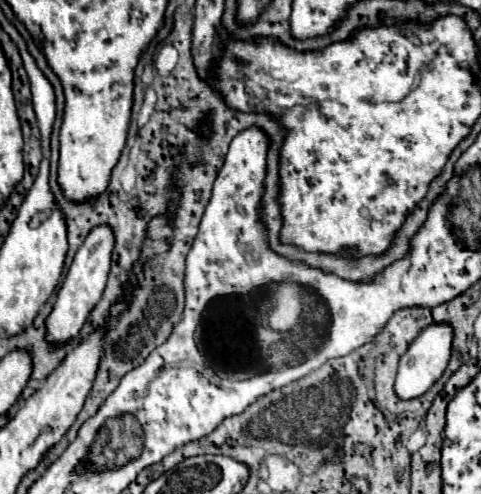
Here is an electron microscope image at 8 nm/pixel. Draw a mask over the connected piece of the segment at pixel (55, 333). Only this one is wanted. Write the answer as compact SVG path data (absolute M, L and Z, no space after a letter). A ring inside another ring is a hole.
M100 224L96 228L90 230L90 234L86 236L86 240L82 242L82 246L78 248L74 262L64 278L64 284L58 292L56 304L52 314L46 320L46 340L52 344L62 344L68 342L70 338L74 338L80 328L84 326L90 310L98 304L104 286L106 286L106 278L110 272L110 264L112 264L112 250L114 250L114 232L110 230L110 226Z

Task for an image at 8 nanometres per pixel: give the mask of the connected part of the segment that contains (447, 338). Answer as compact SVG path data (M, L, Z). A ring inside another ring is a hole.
M430 324L424 328L416 340L408 346L406 354L400 358L396 382L394 382L394 392L402 400L412 400L422 396L430 386L442 376L442 372L448 366L450 360L450 350L452 350L452 328L448 324Z

